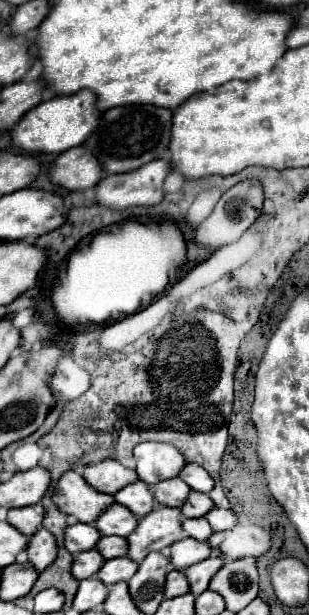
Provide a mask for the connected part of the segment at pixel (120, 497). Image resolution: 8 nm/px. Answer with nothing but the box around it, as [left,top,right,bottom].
[115,480,155,518]

